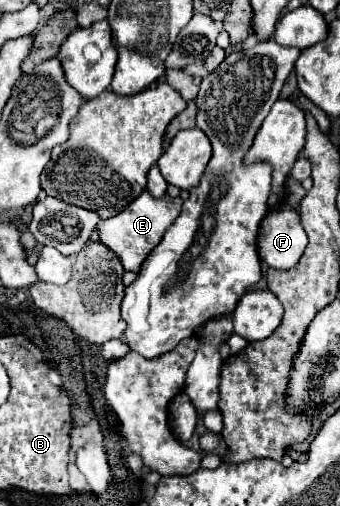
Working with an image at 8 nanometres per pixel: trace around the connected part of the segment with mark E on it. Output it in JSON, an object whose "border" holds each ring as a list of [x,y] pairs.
{"border":[[[143,191],[125,211],[121,211],[119,215],[115,215],[111,219],[99,221],[97,241],[103,243],[107,249],[115,251],[115,255],[119,255],[125,271],[135,271],[137,273],[141,269],[141,263],[145,261],[145,257],[163,239],[169,225],[181,213],[181,205],[183,205],[181,197],[163,195],[163,197],[155,199],[155,197],[149,195],[149,191]]]}

